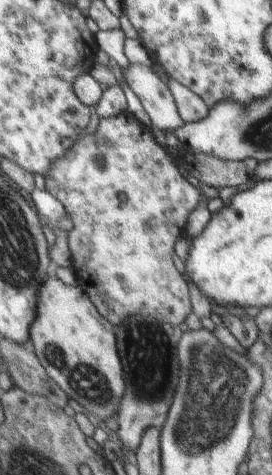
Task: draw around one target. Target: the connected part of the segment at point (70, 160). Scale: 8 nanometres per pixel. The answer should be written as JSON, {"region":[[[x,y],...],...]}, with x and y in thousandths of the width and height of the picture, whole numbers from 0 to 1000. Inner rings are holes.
{"region":[[[460,229],[423,244],[368,251],[357,272],[283,293],[261,314],[199,339],[195,354],[162,373],[165,398],[232,427],[268,465],[272,478],[250,497],[290,600],[426,693],[496,665],[676,684],[673,676],[688,676],[710,655],[684,583],[629,541],[643,533],[643,499],[691,482],[695,457],[750,415],[728,387],[710,389],[673,373],[651,347],[614,314],[570,297],[555,272],[518,263]],[[401,293],[415,293],[423,305],[401,309],[386,301]]]}

